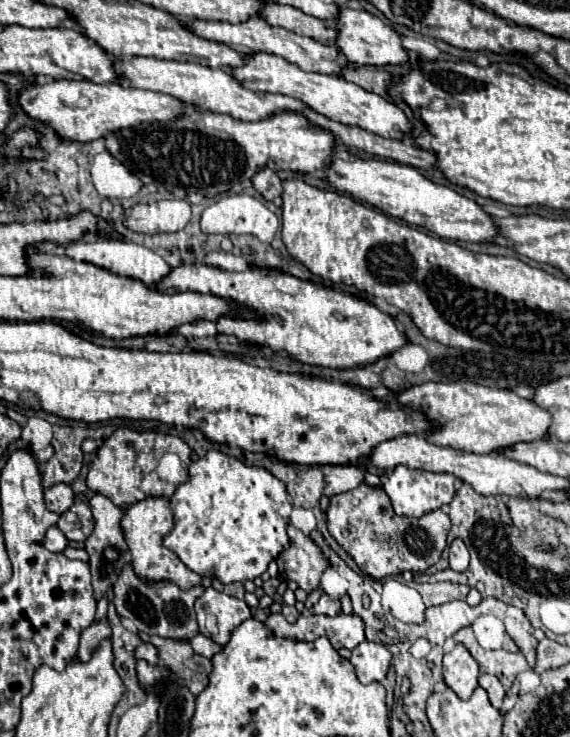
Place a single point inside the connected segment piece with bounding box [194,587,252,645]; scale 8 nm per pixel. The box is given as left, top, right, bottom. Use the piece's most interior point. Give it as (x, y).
(231, 612)

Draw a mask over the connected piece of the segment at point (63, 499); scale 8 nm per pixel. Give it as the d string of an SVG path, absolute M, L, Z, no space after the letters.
M58 483L58 485L50 487L50 489L46 489L44 491L44 503L46 503L46 507L50 511L54 511L58 515L66 513L72 507L72 503L74 503L72 487L66 485L66 483Z

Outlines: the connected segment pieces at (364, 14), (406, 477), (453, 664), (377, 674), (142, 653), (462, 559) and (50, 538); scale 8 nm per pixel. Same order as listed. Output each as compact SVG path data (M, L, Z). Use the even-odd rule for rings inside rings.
M346 7L340 11L340 17L336 19L334 27L338 29L336 47L354 65L384 67L384 65L404 65L408 61L408 51L402 45L402 35L368 11L356 11Z
M398 465L384 483L384 489L392 501L392 507L398 515L406 517L422 517L434 509L440 509L442 505L450 503L456 491L456 477L452 473L430 473L424 469L408 469L404 465Z
M458 643L454 647L454 651L444 655L442 673L444 673L446 685L460 699L468 699L472 695L472 691L478 687L478 663L470 655L470 651L466 651L466 647L462 647L462 643Z
M364 641L352 651L352 665L356 667L356 675L362 683L372 683L372 681L382 681L390 669L390 659L392 653L378 643Z
M144 643L144 645L140 645L140 647L136 649L136 659L144 659L144 661L156 665L156 663L160 661L158 649L156 649L152 643Z
M454 539L450 543L450 569L454 569L454 571L466 571L468 559L470 559L470 555L468 555L468 549L462 543L462 539Z
M52 525L52 527L46 531L46 537L44 537L42 545L44 545L48 551L60 553L60 551L64 551L64 547L68 545L68 539L66 539L66 535L64 535L56 525Z

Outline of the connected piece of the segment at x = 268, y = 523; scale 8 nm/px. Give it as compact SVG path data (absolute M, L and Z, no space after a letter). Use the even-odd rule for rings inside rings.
M208 451L190 465L190 479L176 487L170 505L174 511L174 531L164 539L164 545L172 549L188 569L202 577L214 577L222 583L256 579L266 571L268 563L288 547L286 523L290 521L292 505L284 483L266 469L248 467L220 451Z

